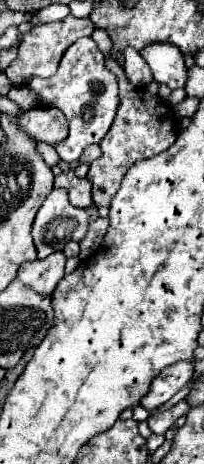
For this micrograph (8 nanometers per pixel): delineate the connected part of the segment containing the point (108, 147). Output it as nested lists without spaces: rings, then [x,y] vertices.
[[[119,76],[119,98],[121,102],[117,108],[117,116],[111,124],[111,130],[107,132],[105,140],[99,144],[103,154],[95,162],[91,162],[87,172],[87,178],[93,184],[93,190],[91,190],[93,204],[97,208],[111,204],[111,198],[119,190],[119,184],[127,174],[127,170],[133,166],[133,162],[167,150],[177,138],[173,108],[165,100],[161,100],[157,94],[149,94],[145,88],[137,88],[129,80]]]

